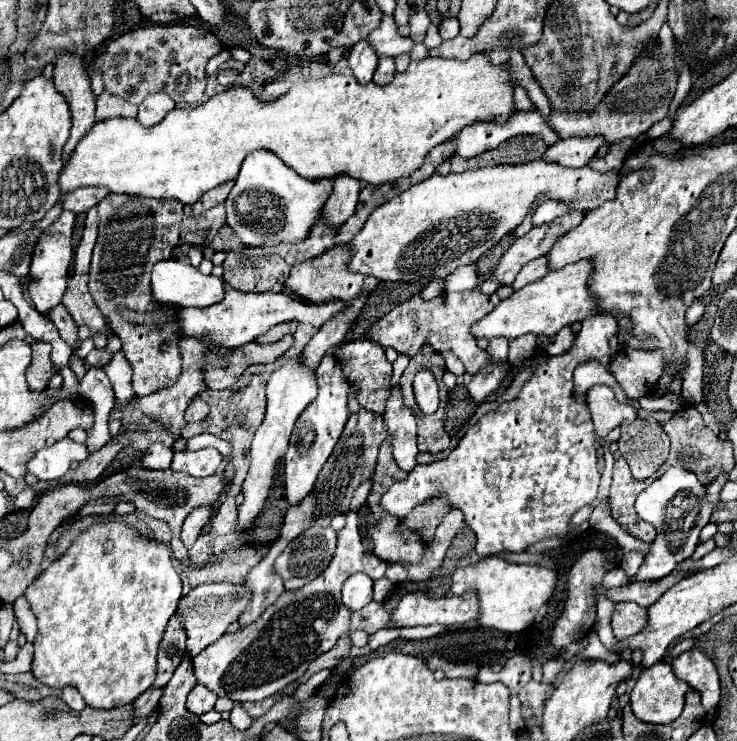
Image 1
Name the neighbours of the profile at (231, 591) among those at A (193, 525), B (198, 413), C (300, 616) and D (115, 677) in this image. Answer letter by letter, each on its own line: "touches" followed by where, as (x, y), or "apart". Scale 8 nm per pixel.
A: apart
B: apart
C: touches (209, 645)
D: touches (178, 604)

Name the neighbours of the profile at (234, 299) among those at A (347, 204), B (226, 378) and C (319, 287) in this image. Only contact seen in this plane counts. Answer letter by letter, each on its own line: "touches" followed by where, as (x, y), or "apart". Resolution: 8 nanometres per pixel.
A: apart
B: touches (243, 344)
C: touches (323, 302)

